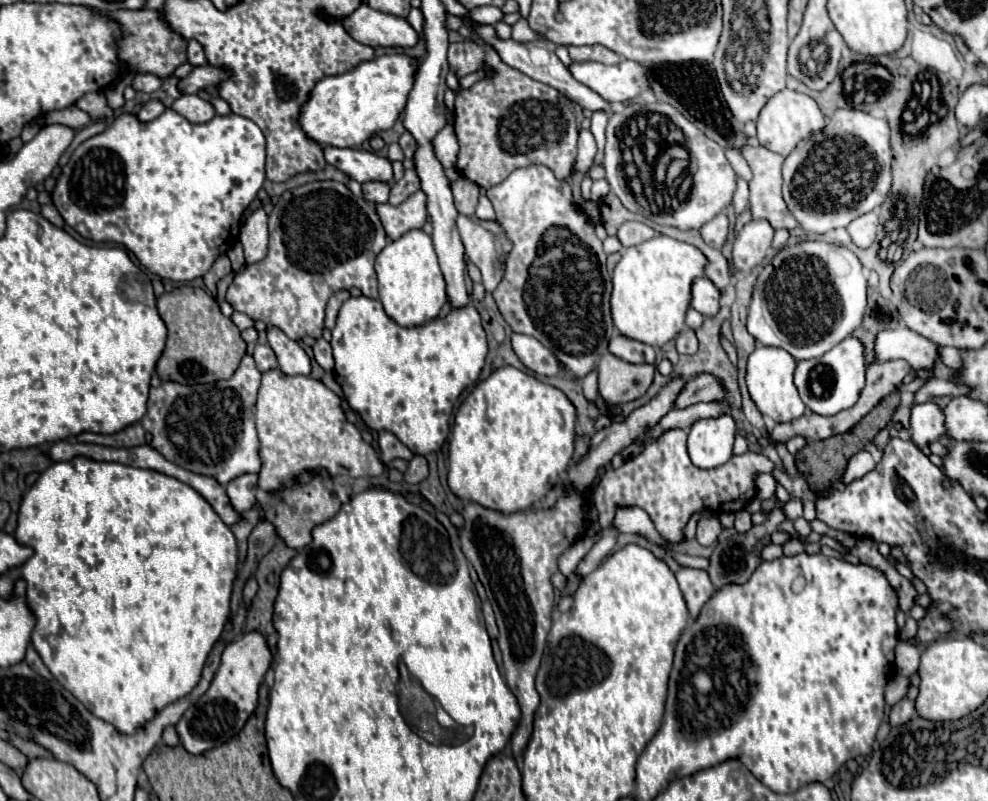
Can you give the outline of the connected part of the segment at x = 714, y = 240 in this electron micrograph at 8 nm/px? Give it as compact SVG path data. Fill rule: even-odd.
M720 213L712 221L708 221L708 225L704 225L700 229L700 235L702 235L704 243L708 243L710 247L722 249L722 245L726 243L726 237L728 237L728 217L726 217L726 213Z

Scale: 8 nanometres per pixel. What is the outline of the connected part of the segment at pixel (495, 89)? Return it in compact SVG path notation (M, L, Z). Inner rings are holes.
M460 41L448 47L448 66L458 78L481 68L492 67L496 73L470 89L456 93L454 131L460 143L456 169L476 185L490 189L502 183L514 169L532 163L548 165L556 177L568 179L576 159L578 131L584 119L582 107L550 85L530 79L528 75L510 69L484 43Z

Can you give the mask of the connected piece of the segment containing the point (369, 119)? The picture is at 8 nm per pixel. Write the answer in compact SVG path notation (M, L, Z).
M384 55L360 63L354 71L324 77L310 91L308 101L300 107L300 127L308 139L330 147L360 147L374 133L386 131L394 125L406 105L414 83L418 61L406 55Z

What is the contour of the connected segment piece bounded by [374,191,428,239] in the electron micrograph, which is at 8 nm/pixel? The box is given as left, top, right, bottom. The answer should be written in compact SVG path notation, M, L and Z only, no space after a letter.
M416 191L400 205L390 203L378 203L374 205L376 213L384 225L384 231L390 239L398 239L410 229L420 229L426 221L426 205L424 205L424 193Z

